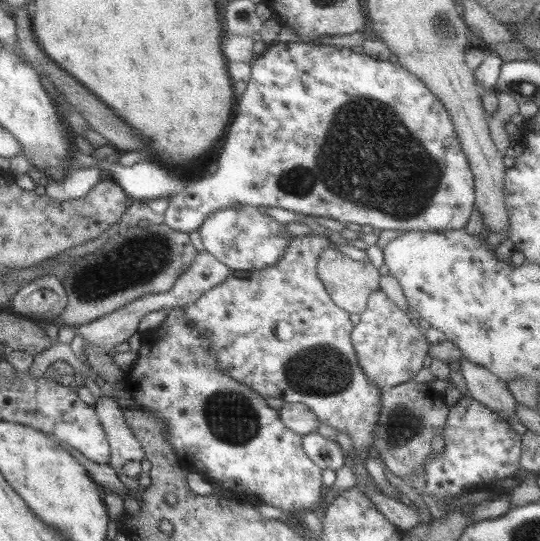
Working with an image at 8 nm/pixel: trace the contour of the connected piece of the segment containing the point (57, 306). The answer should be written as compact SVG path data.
M40 276L19 286L12 295L11 310L15 315L28 318L57 318L66 306L66 295L59 279Z

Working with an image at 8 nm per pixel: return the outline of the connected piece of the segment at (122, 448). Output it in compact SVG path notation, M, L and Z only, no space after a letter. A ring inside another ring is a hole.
M101 393L93 408L110 447L110 457L107 463L112 469L121 470L123 462L140 461L146 456L146 452L141 449L131 429L126 425L117 402Z

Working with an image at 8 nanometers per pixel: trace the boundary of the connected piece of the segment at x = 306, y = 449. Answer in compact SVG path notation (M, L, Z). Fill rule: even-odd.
M315 431L304 434L301 440L303 452L321 470L331 469L335 471L343 466L343 458L346 457L342 448L336 443L323 438Z

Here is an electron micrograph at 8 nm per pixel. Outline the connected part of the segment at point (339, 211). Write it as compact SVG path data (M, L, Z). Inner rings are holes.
M311 41L272 42L265 50L254 57L250 63L250 77L245 90L237 102L235 116L228 124L225 142L216 158L217 170L209 177L193 184L185 185L178 194L169 199L164 217L160 220L169 229L183 233L192 233L202 224L203 219L215 210L227 206L243 205L257 208L276 207L303 215L324 216L332 218L343 225L353 222L357 225L367 225L373 230L395 230L399 232L443 232L444 230L464 229L469 215L474 210L474 179L467 163L467 157L459 146L457 135L449 113L441 105L441 101L425 87L423 81L403 68L399 63L382 61L363 53L353 52L349 47L333 45L315 45ZM339 114L339 122L333 132L329 132L333 116Z

